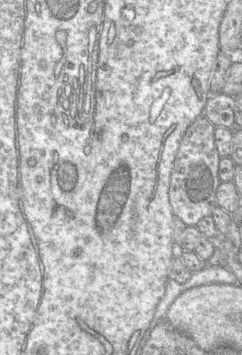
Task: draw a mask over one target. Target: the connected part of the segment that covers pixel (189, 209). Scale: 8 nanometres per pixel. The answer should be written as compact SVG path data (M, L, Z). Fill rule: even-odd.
M204 116L198 117L186 130L177 152L169 186L169 201L175 217L180 218L186 226L196 226L204 217L210 216L218 206L216 200L219 179L220 155L215 144L215 126Z

